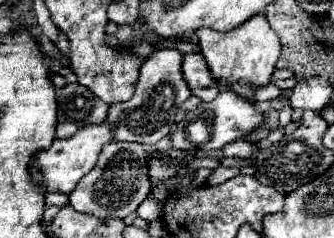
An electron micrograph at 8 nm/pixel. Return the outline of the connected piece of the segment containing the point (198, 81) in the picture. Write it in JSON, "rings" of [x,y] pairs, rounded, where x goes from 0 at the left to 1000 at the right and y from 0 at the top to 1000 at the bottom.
{"rings":[[[551,227],[551,244],[545,244],[545,303],[551,303],[551,336],[563,345],[569,378],[617,370],[617,361],[641,353],[605,227]]]}

